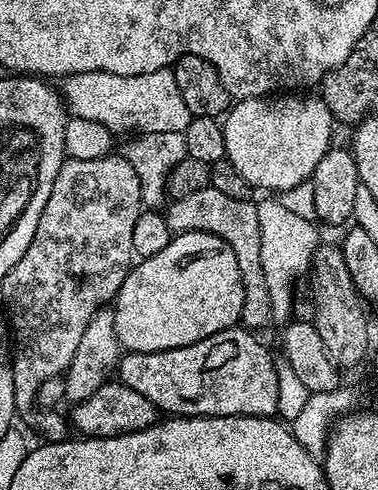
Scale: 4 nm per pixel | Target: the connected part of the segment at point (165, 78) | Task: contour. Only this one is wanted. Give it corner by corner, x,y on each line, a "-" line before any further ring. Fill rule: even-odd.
171,68
153,70
153,74
109,74
108,72
78,72
62,77
61,95
71,116
101,122
113,134
149,131
179,131
187,129
191,121
189,106
177,90
177,78

